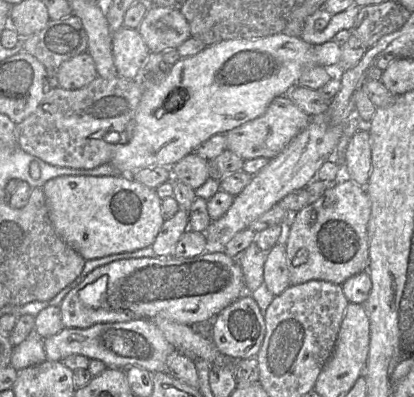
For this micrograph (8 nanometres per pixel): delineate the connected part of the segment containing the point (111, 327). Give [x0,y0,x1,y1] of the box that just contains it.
[43,319,175,373]

